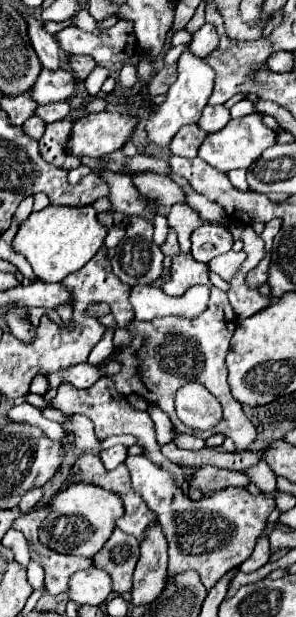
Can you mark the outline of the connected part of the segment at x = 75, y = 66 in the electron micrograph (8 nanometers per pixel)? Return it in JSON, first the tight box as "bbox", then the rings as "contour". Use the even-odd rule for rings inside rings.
{"bbox":[67,57,97,81],"contour":[[[67,57],[67,63],[69,63],[73,75],[77,75],[79,81],[87,79],[87,75],[89,75],[89,73],[93,71],[93,67],[97,65],[97,63],[93,61],[93,57]]]}

